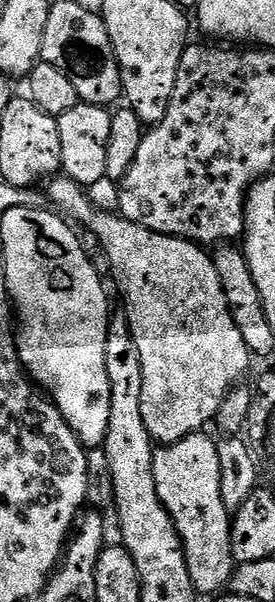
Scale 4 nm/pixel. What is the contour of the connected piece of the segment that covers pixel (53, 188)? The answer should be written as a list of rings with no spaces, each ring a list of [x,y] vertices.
[[[64,174],[53,177],[49,181],[48,187],[50,187],[50,190],[48,189],[49,203],[63,217],[69,218],[75,225],[83,224],[92,235],[98,236],[103,250],[106,251],[106,260],[110,263],[110,272],[114,275],[119,290],[122,291],[123,302],[126,303],[125,318],[130,323],[132,338],[136,338],[136,350],[140,350],[140,366],[144,370],[144,386],[140,390],[140,414],[144,414],[144,426],[148,426],[148,434],[151,440],[158,446],[175,444],[184,438],[188,438],[194,432],[203,431],[207,427],[205,424],[209,425],[213,421],[226,395],[233,388],[237,388],[243,383],[242,375],[249,370],[250,360],[252,361],[252,353],[248,350],[248,346],[244,346],[244,338],[240,334],[240,330],[236,330],[236,322],[232,322],[228,298],[224,298],[224,286],[220,286],[220,274],[216,274],[213,255],[205,247],[195,244],[192,240],[182,240],[178,236],[165,236],[159,232],[148,230],[136,222],[128,222],[121,214],[102,212],[89,200],[87,189],[83,188],[81,184],[77,184],[75,180],[69,180]]]

